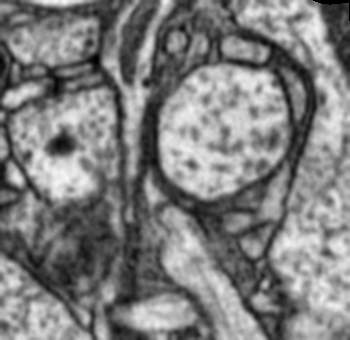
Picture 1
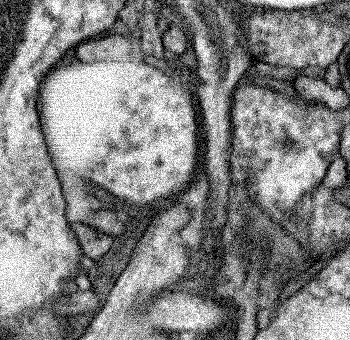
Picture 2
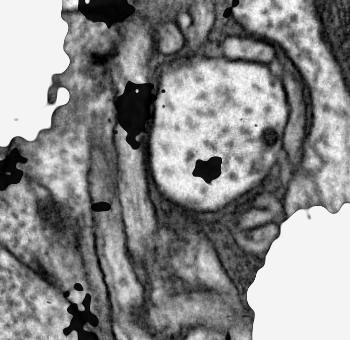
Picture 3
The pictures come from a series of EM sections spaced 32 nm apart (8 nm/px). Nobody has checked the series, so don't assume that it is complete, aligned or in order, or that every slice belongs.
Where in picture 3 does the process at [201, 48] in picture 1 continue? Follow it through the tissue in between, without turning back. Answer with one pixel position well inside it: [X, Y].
[201, 14]

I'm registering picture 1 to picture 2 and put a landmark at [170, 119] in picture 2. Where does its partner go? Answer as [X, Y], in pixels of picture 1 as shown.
[179, 119]

